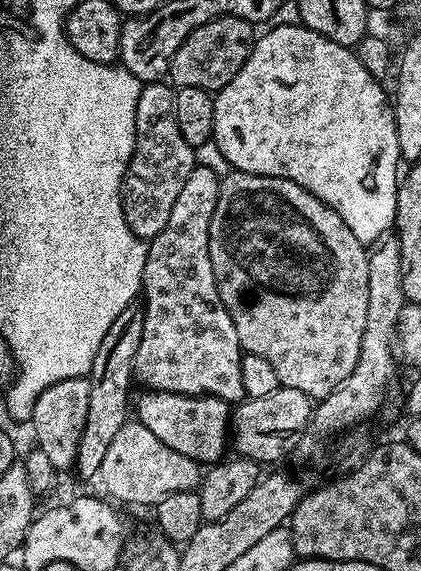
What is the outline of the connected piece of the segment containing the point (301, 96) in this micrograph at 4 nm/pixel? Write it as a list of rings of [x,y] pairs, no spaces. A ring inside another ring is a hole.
[[[294,24],[294,26],[277,26],[269,30],[265,35],[258,37],[253,43],[253,50],[247,56],[243,68],[239,68],[237,75],[226,84],[222,90],[216,91],[213,103],[215,104],[215,128],[213,129],[213,142],[217,150],[230,162],[233,170],[251,172],[259,176],[271,176],[272,178],[286,178],[295,184],[299,184],[307,192],[311,192],[323,204],[330,206],[334,212],[355,232],[355,240],[366,244],[376,244],[386,237],[394,229],[397,221],[397,187],[399,185],[399,173],[397,165],[402,165],[403,159],[399,152],[399,136],[395,136],[395,116],[393,115],[393,103],[387,97],[382,83],[367,68],[363,68],[361,61],[350,47],[335,44],[335,40],[327,40],[314,30],[308,30],[306,26]]]

